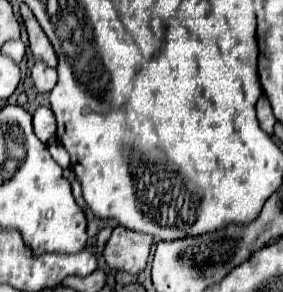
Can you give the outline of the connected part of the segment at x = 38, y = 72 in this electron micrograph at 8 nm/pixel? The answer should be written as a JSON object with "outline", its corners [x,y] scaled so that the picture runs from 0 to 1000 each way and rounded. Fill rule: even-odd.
{"outline":[[[124,212],[110,240],[110,267],[117,267],[131,315],[180,315],[201,281],[201,240],[173,233],[159,212]]]}

